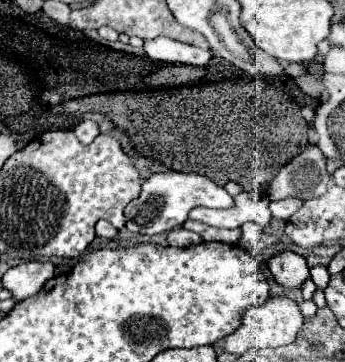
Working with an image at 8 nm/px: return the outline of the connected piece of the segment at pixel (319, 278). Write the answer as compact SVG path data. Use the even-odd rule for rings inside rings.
M313 267L311 269L311 281L317 285L317 289L327 289L327 283L329 283L329 271L327 267Z

